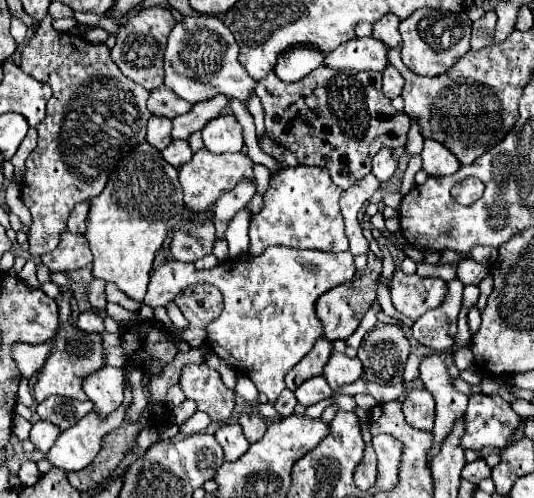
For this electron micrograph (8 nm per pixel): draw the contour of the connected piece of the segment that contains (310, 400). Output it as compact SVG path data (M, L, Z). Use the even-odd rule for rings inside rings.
M323 375L307 379L307 381L295 391L297 401L299 401L301 405L305 405L305 407L315 405L315 403L319 403L319 401L323 401L323 399L329 399L331 395L333 395L333 391L331 391L331 387L329 387L329 383L327 383L327 379L325 379Z

